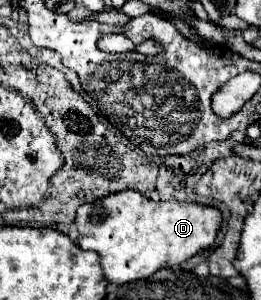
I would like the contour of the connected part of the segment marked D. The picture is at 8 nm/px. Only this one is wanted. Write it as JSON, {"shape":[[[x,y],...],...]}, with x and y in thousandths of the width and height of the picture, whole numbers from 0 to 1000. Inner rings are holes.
{"shape":[[[521,633],[414,647],[291,700],[307,833],[352,833],[383,860],[406,940],[483,947],[582,920],[598,900],[713,873],[812,820],[843,760],[843,707],[774,680],[582,673]]]}

